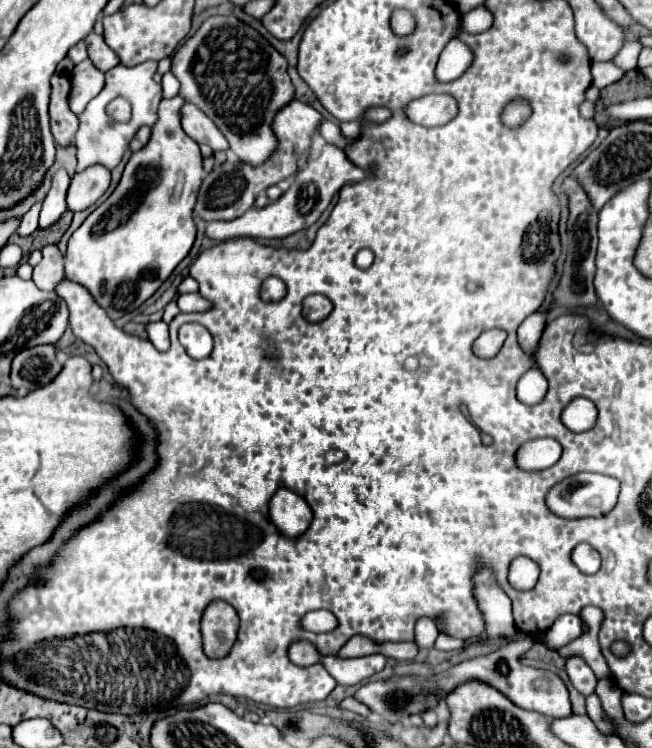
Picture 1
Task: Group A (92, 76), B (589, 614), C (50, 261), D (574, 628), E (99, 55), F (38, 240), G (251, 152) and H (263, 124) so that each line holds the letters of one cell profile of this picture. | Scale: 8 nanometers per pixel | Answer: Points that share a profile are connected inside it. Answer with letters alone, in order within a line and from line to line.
A
B
C
D
E
F
G H

